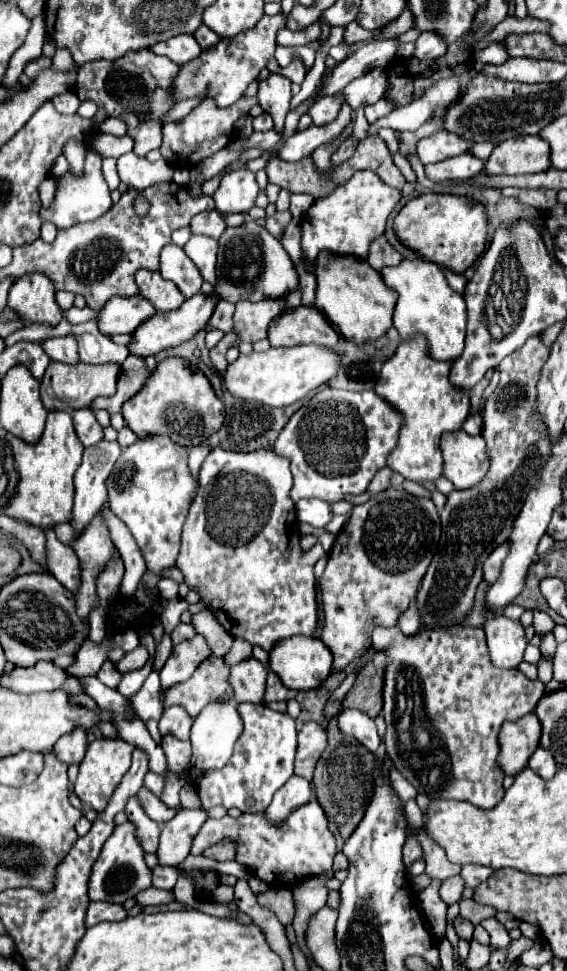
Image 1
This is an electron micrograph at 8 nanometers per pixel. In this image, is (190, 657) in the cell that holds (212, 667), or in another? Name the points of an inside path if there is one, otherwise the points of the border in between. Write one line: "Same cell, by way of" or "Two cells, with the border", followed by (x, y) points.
Two cells, with the border (163, 690), (190, 679), (198, 665), (204, 659), (211, 656)

